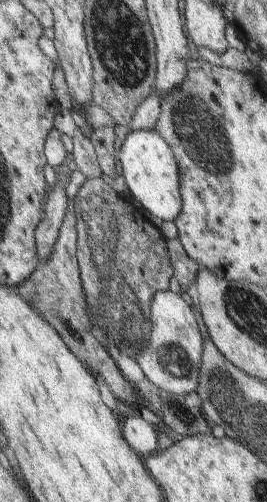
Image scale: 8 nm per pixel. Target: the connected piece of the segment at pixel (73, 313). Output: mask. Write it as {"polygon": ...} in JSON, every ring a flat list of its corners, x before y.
{"polygon":[[67,201,62,222,58,227,56,240,49,259,39,262,30,275,22,284,18,284,17,293,24,299,54,330,63,337,63,343,87,363,87,371,95,371,97,377,101,377,115,397,122,398,127,405,139,403,138,398,132,393,132,384,127,383,121,376,121,372,115,367,108,352,99,345,89,333,88,326,92,322,92,314,86,307,85,293,81,284,78,260,77,260,77,227,74,223,74,201]]}

